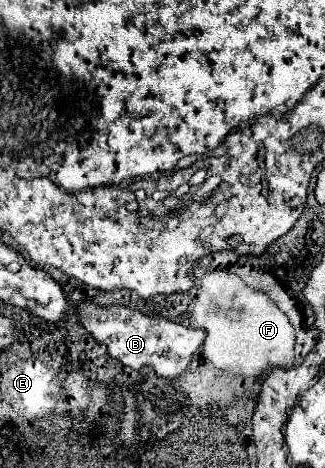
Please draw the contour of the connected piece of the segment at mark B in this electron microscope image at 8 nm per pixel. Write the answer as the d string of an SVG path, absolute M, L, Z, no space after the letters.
M83 300L79 304L71 302L71 308L77 314L81 326L99 344L105 344L115 360L133 370L141 370L141 366L151 366L163 378L177 378L179 374L183 374L191 362L193 352L203 344L205 338L203 330L187 328L161 316L147 316L137 308L127 308L123 304L97 306L89 300Z

